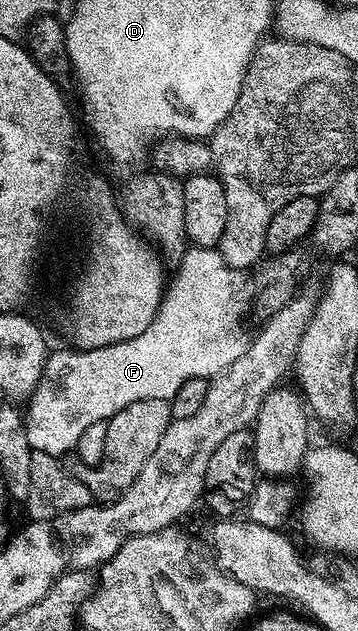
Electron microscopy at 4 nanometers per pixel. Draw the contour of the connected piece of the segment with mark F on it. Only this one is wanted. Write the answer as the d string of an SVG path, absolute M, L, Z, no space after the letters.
M190 246L180 263L176 264L177 283L170 282L167 287L167 294L162 298L161 307L157 311L157 316L151 321L151 325L147 325L147 329L143 329L143 333L139 333L139 337L135 337L131 341L123 341L115 345L107 345L103 349L91 349L90 351L74 350L73 355L68 355L65 351L55 350L48 356L45 362L45 368L42 370L41 380L38 382L33 395L27 400L29 412L24 412L24 423L26 429L27 441L30 442L33 451L42 451L48 455L58 457L64 456L64 451L69 451L93 426L104 424L115 413L119 413L123 409L127 409L127 405L131 405L140 399L164 399L172 401L175 393L179 393L179 389L187 381L192 379L212 380L214 377L226 371L230 365L239 357L243 357L243 353L249 348L251 342L250 332L245 332L245 307L247 311L247 299L245 303L245 287L241 284L242 277L236 270L233 270L219 257L219 255L211 249L204 247Z

